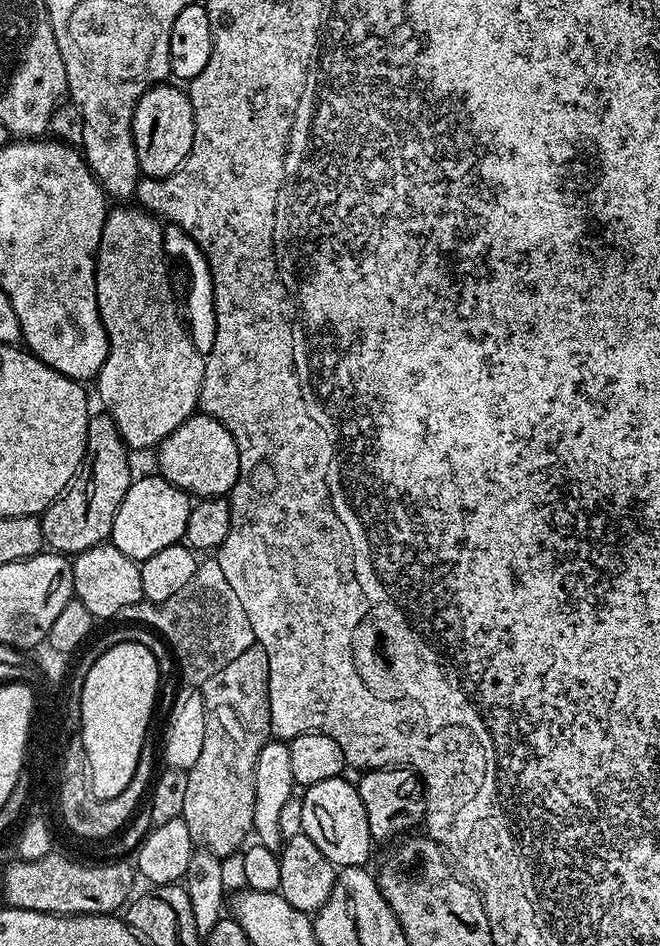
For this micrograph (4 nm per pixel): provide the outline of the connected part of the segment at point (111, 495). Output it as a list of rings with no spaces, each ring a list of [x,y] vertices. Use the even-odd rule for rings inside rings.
[[[103,410],[93,411],[88,417],[86,426],[86,450],[84,451],[84,460],[80,464],[80,471],[68,485],[68,489],[39,517],[45,545],[51,551],[75,558],[80,552],[103,544],[111,537],[114,518],[118,514],[118,506],[122,506],[122,498],[126,498],[126,490],[130,490],[134,479],[128,455],[130,455],[130,449],[118,434],[118,426],[114,422],[114,418]]]

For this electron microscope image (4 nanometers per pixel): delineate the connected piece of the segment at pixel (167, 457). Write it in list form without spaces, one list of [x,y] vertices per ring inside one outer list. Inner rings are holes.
[[[194,414],[182,422],[182,426],[178,426],[178,430],[171,432],[158,446],[159,452],[159,475],[196,498],[227,497],[240,473],[238,446],[230,430],[203,414]]]

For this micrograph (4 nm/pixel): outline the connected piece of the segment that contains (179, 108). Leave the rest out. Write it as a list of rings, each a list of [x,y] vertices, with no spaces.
[[[172,82],[154,85],[138,102],[132,119],[132,137],[138,154],[141,177],[165,180],[184,165],[194,142],[194,110],[183,87]]]

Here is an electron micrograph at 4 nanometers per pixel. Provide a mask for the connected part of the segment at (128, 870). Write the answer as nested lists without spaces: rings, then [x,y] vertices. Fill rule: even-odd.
[[[59,854],[43,856],[37,860],[16,858],[13,861],[4,872],[3,903],[10,908],[50,912],[54,916],[103,916],[119,913],[134,892],[134,868],[128,862],[79,864]]]

